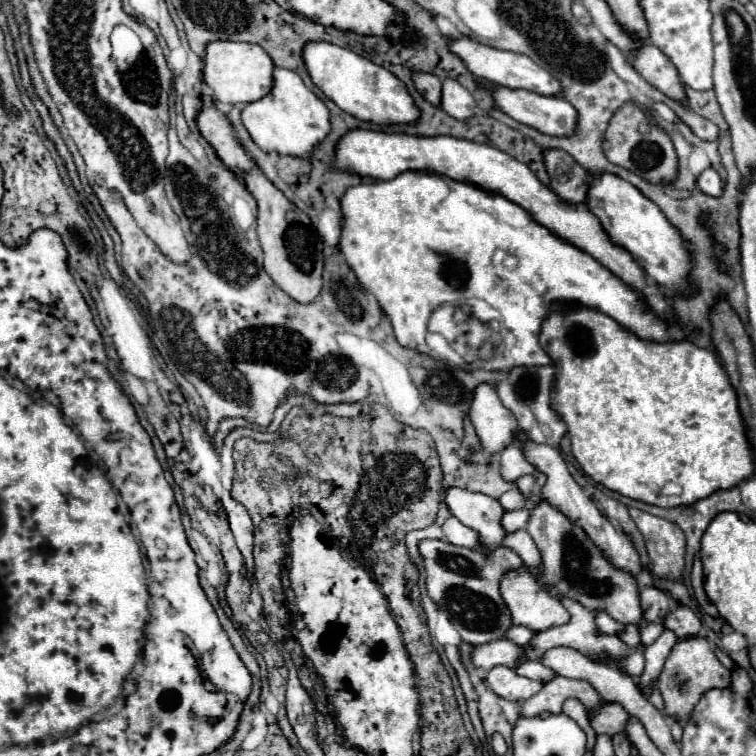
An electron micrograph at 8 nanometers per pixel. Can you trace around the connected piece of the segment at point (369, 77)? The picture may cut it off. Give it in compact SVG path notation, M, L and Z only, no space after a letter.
M315 41L315 43L307 43L303 51L303 59L313 83L325 93L325 97L329 97L345 113L361 121L369 121L377 125L395 125L395 123L409 125L421 117L421 109L415 105L403 81L399 81L387 69L371 63L369 59L349 49L325 41Z

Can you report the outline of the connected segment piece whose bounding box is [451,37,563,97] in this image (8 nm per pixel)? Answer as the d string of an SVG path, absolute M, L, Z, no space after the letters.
M467 37L451 41L451 51L455 51L455 55L459 55L467 63L471 73L475 73L477 77L481 77L489 83L495 83L495 85L507 87L507 89L527 89L527 91L547 95L547 97L563 97L563 85L559 83L559 79L555 79L553 73L539 67L527 55L519 55L519 53L511 53L511 51L499 51L499 49L481 45L477 41L471 41Z

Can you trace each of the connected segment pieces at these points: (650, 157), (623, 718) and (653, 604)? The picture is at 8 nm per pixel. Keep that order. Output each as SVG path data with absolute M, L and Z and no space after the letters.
M623 103L609 121L603 139L607 159L623 169L633 171L649 183L673 183L677 179L677 153L669 135L651 123L647 113L635 103Z
M605 703L591 719L591 727L595 729L597 735L625 733L623 723L627 723L627 719L629 719L629 713L623 711L623 707L619 707L619 703Z
M645 587L641 591L641 609L643 621L661 621L669 613L669 597L655 587Z

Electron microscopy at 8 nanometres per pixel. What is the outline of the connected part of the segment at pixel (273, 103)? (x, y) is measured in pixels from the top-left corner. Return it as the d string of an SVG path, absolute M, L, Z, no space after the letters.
M275 69L273 79L273 91L267 97L245 105L243 125L261 151L275 151L279 155L309 159L315 145L321 143L331 131L329 109L311 89L305 87L295 71Z

